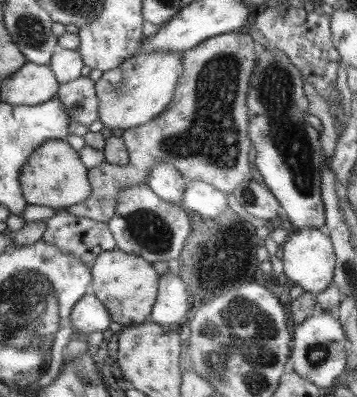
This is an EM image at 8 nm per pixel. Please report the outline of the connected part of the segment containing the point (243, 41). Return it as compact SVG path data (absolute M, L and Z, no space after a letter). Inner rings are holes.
M241 31L215 36L183 53L182 61L183 74L179 76L174 100L165 112L145 125L124 130L122 137L129 162L125 166L105 162L90 170L94 193L89 200L65 208L68 212L110 223L118 213L123 189L147 184L151 171L159 163L169 163L187 180L205 182L225 194L253 180L247 158L252 139L247 134L250 130L247 130L245 100L249 98L247 92L251 90L258 66L255 40L248 32ZM231 106L233 128L227 122Z

